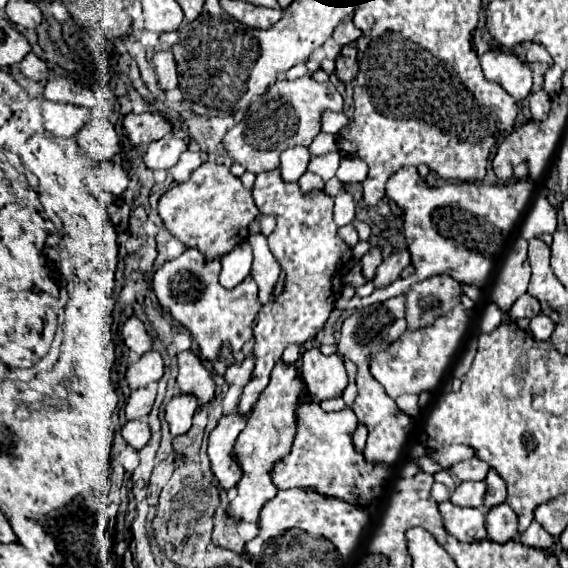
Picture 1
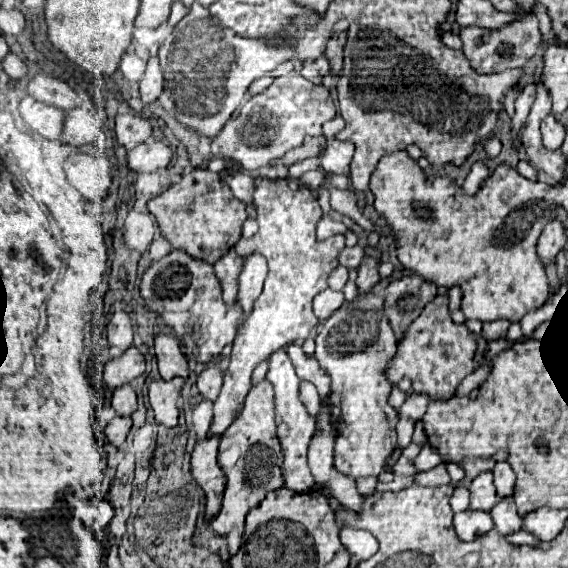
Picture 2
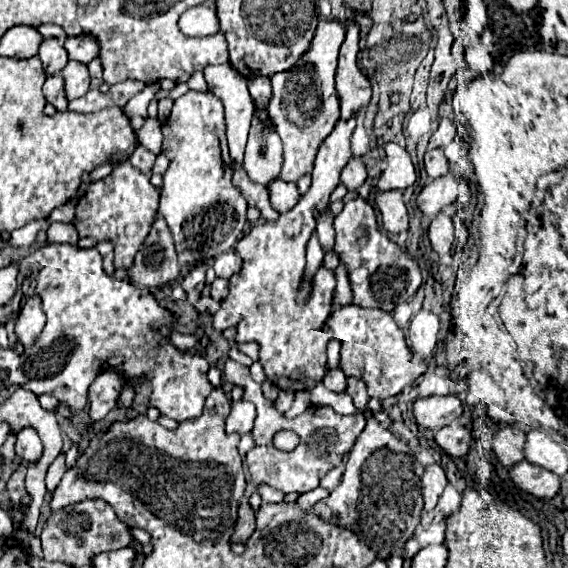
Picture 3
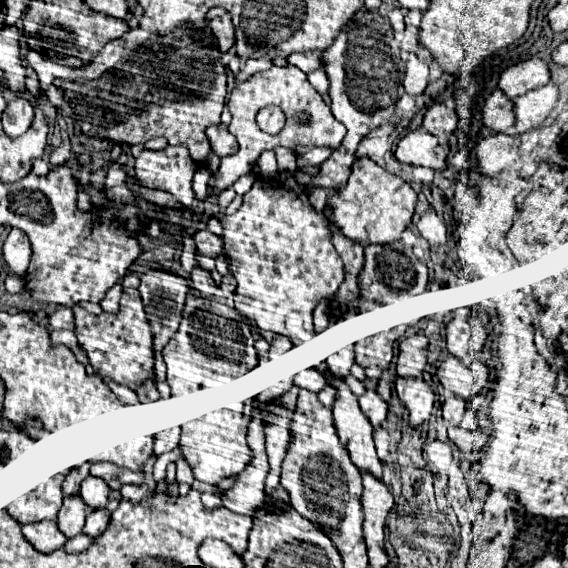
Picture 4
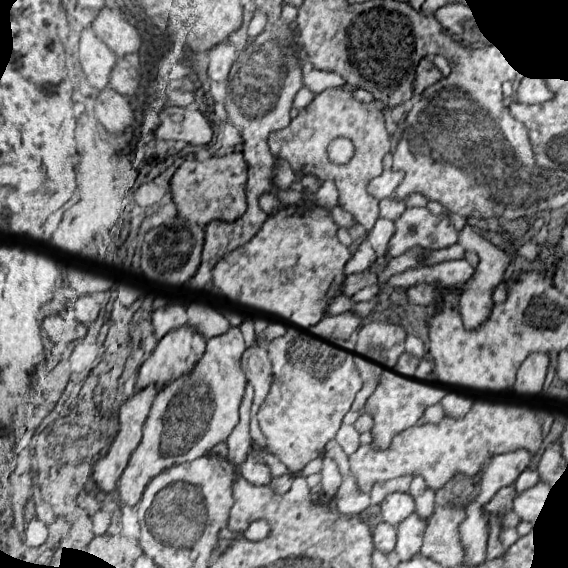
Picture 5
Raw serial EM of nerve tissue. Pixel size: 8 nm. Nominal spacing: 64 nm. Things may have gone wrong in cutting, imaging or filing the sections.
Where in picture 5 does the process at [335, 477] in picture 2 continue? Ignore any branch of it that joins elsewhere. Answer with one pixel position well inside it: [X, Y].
[253, 472]

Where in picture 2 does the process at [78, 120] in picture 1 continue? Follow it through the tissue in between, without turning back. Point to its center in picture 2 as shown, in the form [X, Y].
[47, 121]

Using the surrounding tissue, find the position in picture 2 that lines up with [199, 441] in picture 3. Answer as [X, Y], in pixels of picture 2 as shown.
[380, 131]

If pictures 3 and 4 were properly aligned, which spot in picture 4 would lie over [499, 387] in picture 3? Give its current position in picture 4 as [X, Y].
[503, 165]

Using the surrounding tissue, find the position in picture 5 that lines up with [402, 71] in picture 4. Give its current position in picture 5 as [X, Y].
[238, 59]

